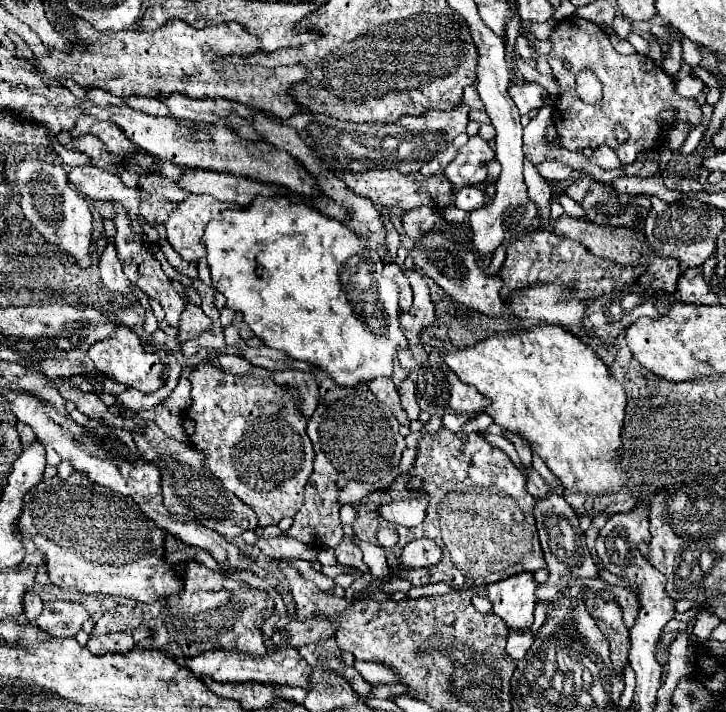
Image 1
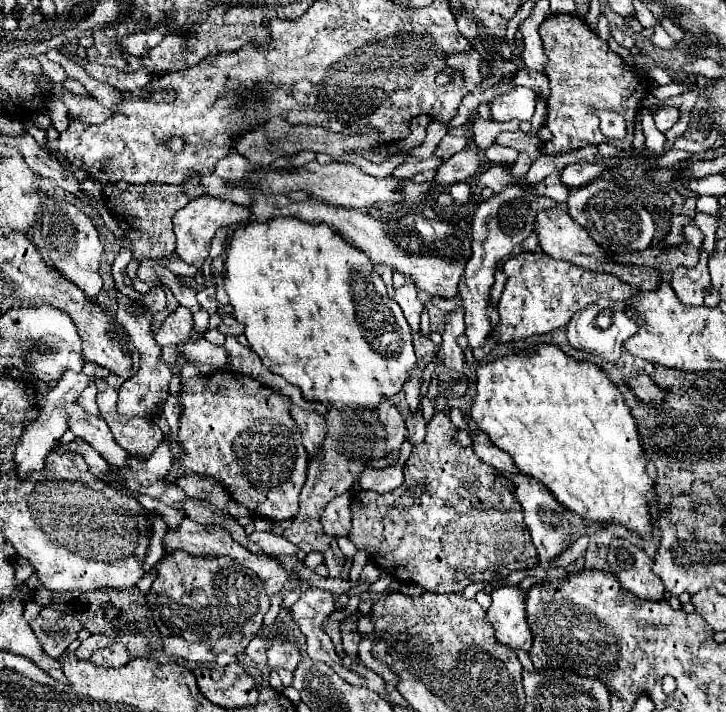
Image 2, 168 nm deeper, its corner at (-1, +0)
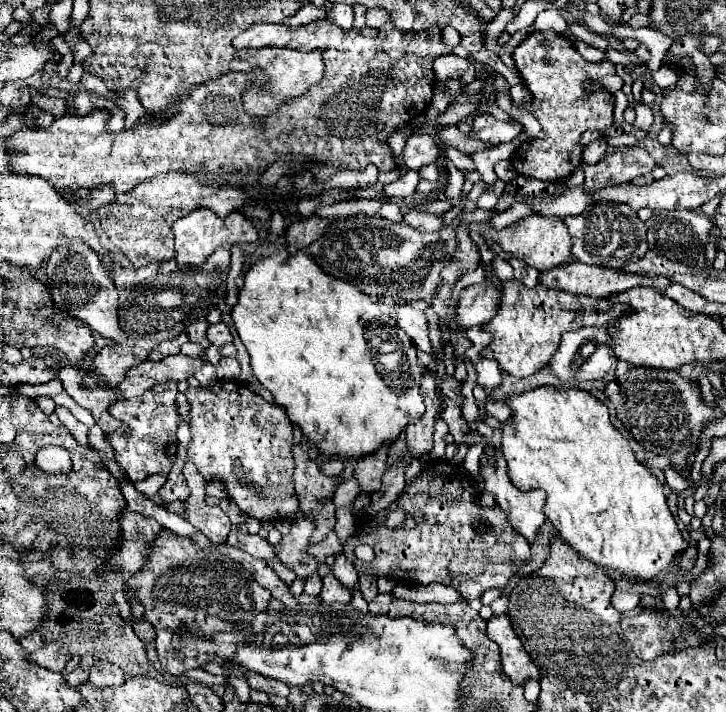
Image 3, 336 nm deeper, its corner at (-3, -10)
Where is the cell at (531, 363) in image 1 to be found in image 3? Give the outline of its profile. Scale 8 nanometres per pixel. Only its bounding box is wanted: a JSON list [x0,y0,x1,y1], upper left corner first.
[502,387,690,583]

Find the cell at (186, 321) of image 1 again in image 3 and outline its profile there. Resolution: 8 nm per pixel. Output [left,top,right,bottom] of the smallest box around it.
[148,333,188,361]

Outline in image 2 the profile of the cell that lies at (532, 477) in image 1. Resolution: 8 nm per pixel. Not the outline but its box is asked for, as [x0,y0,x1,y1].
[468,421,520,475]

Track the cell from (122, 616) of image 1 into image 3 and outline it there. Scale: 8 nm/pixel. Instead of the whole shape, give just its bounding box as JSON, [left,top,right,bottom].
[66,665,90,687]

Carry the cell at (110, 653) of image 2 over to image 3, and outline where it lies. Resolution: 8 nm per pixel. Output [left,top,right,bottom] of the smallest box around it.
[88,661,126,687]

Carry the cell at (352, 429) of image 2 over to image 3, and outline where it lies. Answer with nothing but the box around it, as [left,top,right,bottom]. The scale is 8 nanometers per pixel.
[274,515,318,579]

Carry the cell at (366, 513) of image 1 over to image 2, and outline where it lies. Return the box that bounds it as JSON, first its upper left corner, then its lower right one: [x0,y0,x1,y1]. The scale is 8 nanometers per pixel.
[348,413,538,593]

